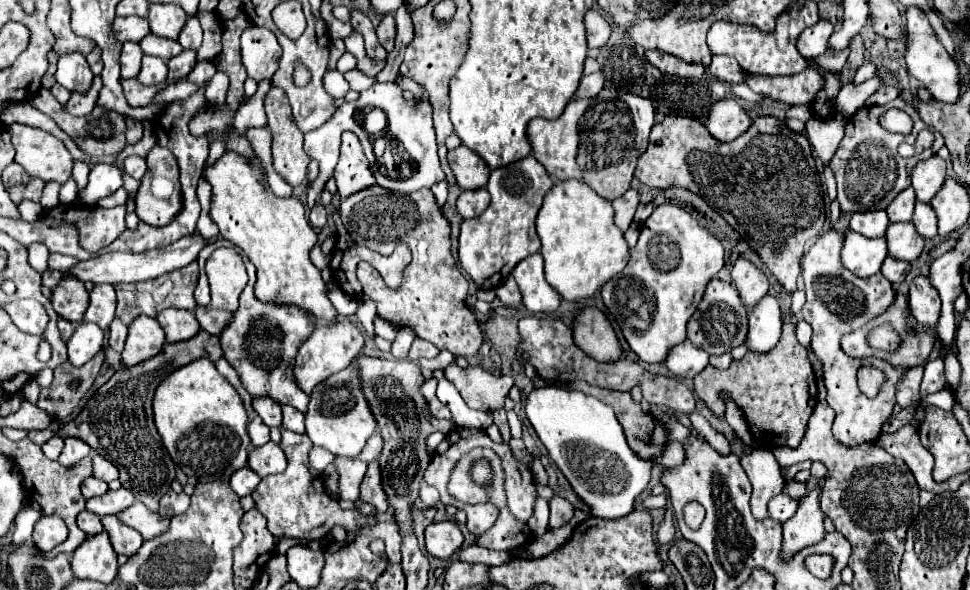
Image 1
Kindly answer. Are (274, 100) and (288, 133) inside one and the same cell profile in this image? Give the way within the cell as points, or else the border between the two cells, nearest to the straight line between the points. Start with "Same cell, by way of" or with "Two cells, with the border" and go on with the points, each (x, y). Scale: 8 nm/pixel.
Same cell, by way of (279, 117)

